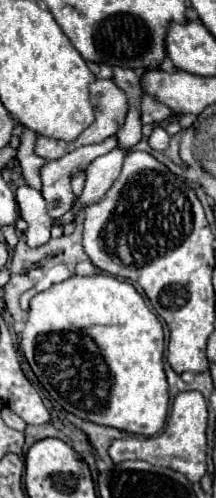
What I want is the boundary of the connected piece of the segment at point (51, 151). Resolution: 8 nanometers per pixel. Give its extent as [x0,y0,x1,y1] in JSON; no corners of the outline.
[36,137,72,159]

